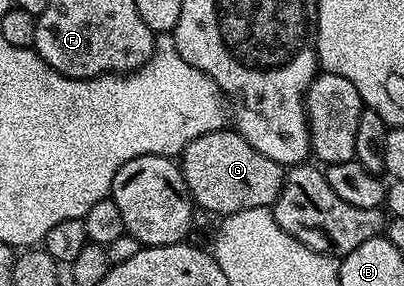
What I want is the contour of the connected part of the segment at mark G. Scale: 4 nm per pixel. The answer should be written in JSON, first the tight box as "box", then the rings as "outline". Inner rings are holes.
{"box":[181,126,285,217],"outline":[[[227,126],[193,138],[182,150],[181,167],[192,201],[207,212],[219,212],[220,217],[242,208],[271,208],[281,194],[285,175],[284,165],[253,150],[242,134]]]}

